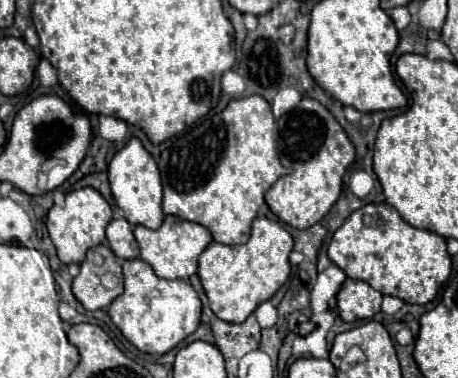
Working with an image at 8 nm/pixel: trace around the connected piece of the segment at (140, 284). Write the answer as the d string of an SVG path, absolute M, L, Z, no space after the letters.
M139 258L123 262L123 278L125 290L111 302L109 316L137 350L147 354L165 354L197 330L201 318L201 300L189 282L181 278L157 278L151 266Z

